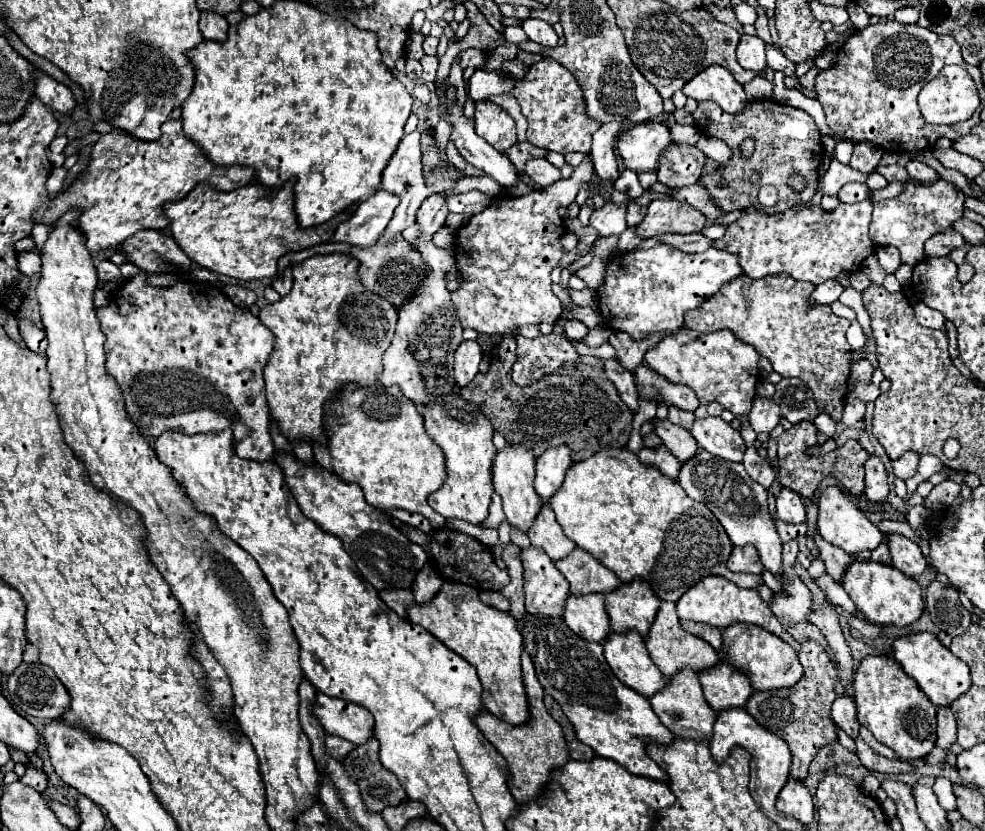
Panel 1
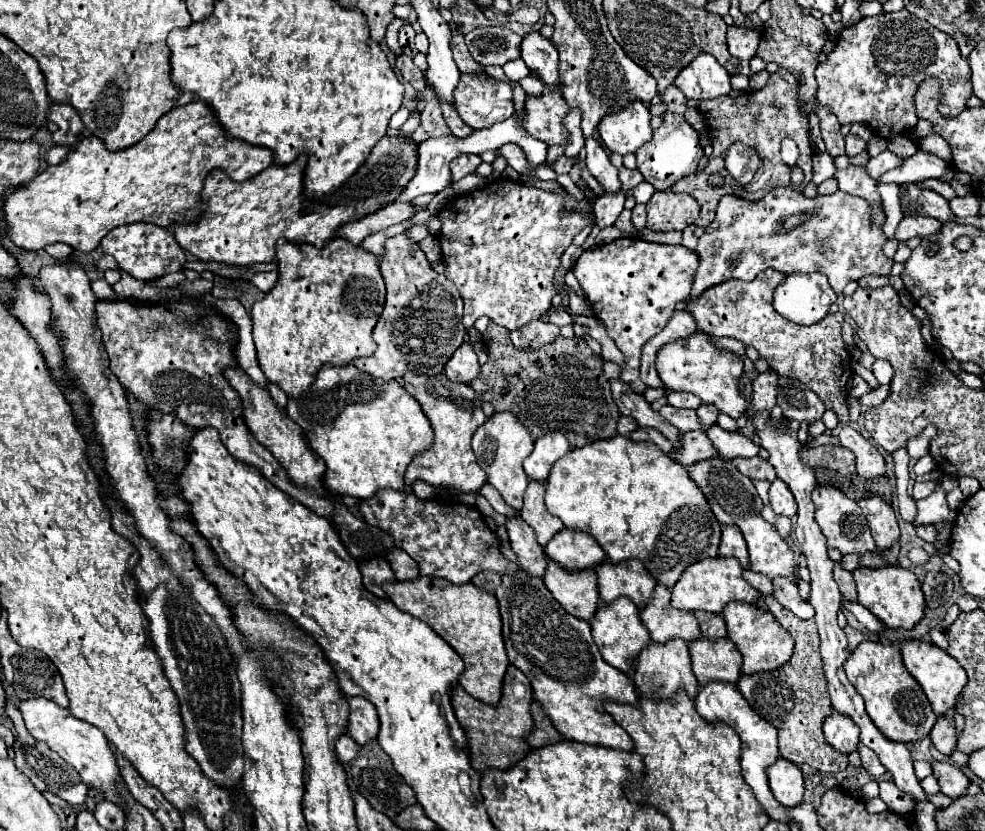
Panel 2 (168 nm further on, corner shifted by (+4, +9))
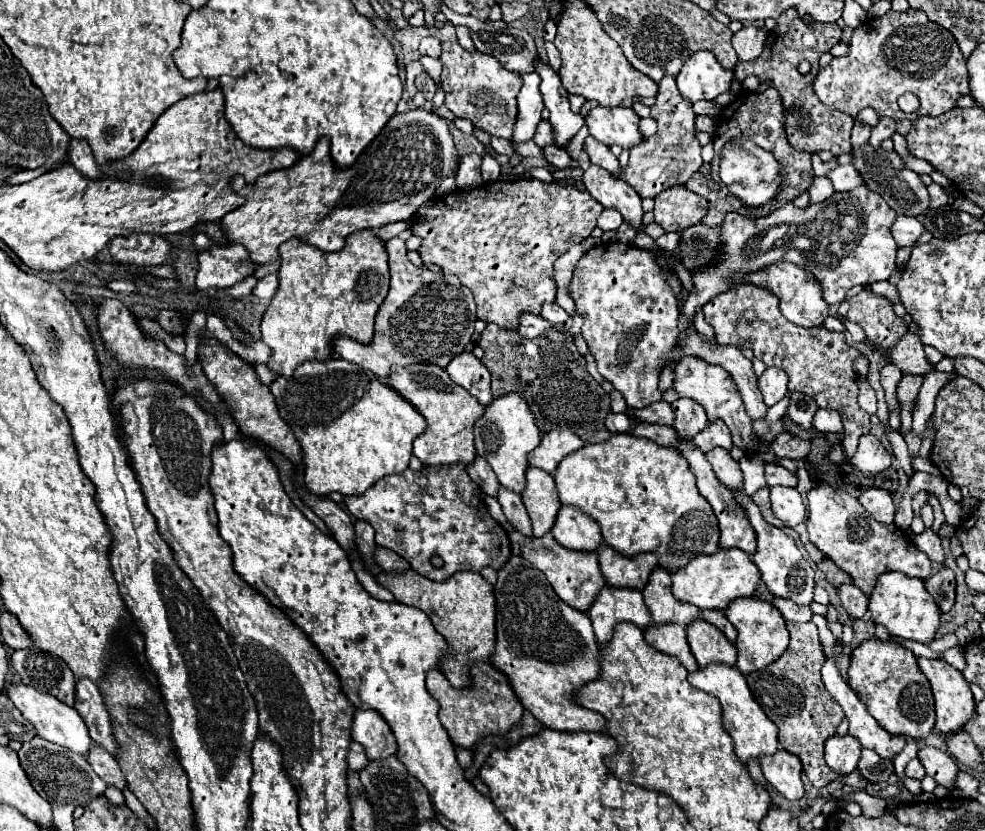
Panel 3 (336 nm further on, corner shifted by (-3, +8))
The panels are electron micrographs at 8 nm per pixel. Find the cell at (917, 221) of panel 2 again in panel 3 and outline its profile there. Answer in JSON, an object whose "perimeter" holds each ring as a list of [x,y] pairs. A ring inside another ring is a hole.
{"perimeter":[[[899,215],[895,221],[895,227],[893,227],[893,237],[899,247],[913,247],[913,243],[921,237],[923,231],[925,231],[925,227],[921,221],[917,221],[915,217]]]}

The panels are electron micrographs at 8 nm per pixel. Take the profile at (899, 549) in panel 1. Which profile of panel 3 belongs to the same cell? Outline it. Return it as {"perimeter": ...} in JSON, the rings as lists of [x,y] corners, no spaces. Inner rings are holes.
{"perimeter":[[[867,489],[861,497],[859,503],[883,525],[893,525],[893,517],[895,517],[895,505],[893,505],[893,497],[889,491],[885,489]]]}

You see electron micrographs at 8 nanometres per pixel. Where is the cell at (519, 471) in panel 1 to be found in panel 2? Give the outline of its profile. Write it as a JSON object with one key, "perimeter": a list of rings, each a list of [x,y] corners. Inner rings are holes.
{"perimeter":[[[494,412],[492,418],[488,418],[480,428],[476,428],[472,436],[472,450],[476,454],[480,468],[486,472],[488,482],[500,492],[504,502],[514,510],[522,508],[524,490],[528,486],[528,476],[522,468],[522,462],[526,456],[530,456],[532,448],[534,448],[534,440],[530,432],[510,412]]]}

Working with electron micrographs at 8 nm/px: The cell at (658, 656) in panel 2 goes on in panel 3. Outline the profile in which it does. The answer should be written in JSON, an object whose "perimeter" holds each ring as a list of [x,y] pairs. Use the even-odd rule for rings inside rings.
{"perimeter":[[[651,625],[647,627],[645,631],[645,641],[665,653],[665,655],[673,655],[679,659],[679,663],[689,669],[689,673],[695,673],[699,667],[697,667],[697,661],[689,649],[689,643],[687,643],[687,631],[685,627],[681,625]]]}

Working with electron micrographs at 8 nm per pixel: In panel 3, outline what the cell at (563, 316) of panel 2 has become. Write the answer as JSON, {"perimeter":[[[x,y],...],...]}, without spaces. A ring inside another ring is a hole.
{"perimeter":[[[545,303],[543,309],[541,309],[541,315],[543,315],[549,323],[553,323],[553,325],[565,323],[565,321],[569,319],[569,313],[567,313],[563,307],[559,307],[557,303]]]}

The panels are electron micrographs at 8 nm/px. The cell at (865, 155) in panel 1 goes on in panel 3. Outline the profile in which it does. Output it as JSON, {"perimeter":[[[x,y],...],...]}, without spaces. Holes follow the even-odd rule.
{"perimeter":[[[855,123],[855,125],[853,125],[853,131],[851,131],[851,143],[853,143],[853,147],[865,145],[865,143],[869,141],[869,131],[871,131],[869,125]]]}

